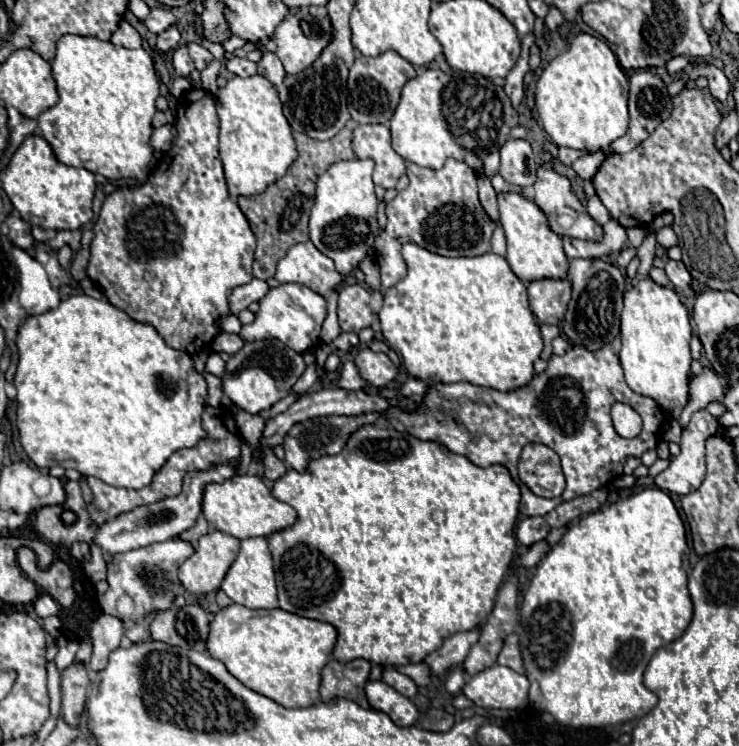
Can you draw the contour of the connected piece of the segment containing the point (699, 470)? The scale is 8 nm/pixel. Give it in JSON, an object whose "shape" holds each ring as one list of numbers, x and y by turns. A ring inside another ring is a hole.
{"shape":[[696,411,690,419,690,423,682,429,682,437,680,437,680,455,670,459,670,465,654,479,656,485,660,489,668,489,668,493,678,493,678,495,686,495,690,491,694,491,704,475,706,475,706,447,704,441,712,435,716,435,720,431,720,423,716,417,712,417,708,411]]}

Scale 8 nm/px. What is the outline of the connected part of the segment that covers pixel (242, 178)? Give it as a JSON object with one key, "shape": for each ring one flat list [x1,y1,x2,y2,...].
{"shape":[[260,75,246,79,232,77,226,87,218,89,214,99,220,117,220,159,230,197,236,199,240,195,250,197,264,193,268,185,278,181,278,173,284,177,296,159,296,141,286,117,282,115,276,87]]}

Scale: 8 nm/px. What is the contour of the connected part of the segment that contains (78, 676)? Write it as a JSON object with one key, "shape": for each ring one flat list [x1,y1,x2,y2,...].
{"shape":[[72,663,68,669,62,671,62,717,70,727,78,727,82,711,84,711,84,701,88,693,88,675,84,665]]}

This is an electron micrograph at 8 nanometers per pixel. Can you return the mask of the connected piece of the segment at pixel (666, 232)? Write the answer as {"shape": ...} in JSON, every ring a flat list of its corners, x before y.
{"shape":[[662,227,656,231,656,241,662,245,662,247,676,247,678,245,678,237,674,233,672,227]]}

